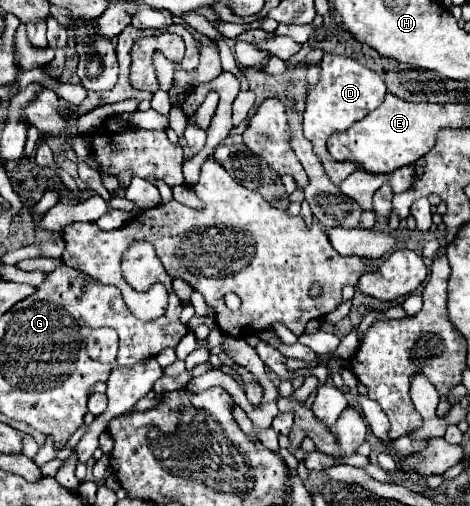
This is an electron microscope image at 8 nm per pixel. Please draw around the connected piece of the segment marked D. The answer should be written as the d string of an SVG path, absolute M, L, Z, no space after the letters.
M325 54L321 62L321 80L315 84L307 96L307 108L305 108L305 120L303 120L303 134L313 144L313 152L317 154L319 162L323 164L329 180L339 186L349 174L353 174L359 166L355 160L333 160L333 156L327 152L327 140L337 134L345 132L353 126L353 122L365 118L371 110L381 106L385 98L385 82L381 76L363 64L359 64L353 58L345 58L339 54Z

